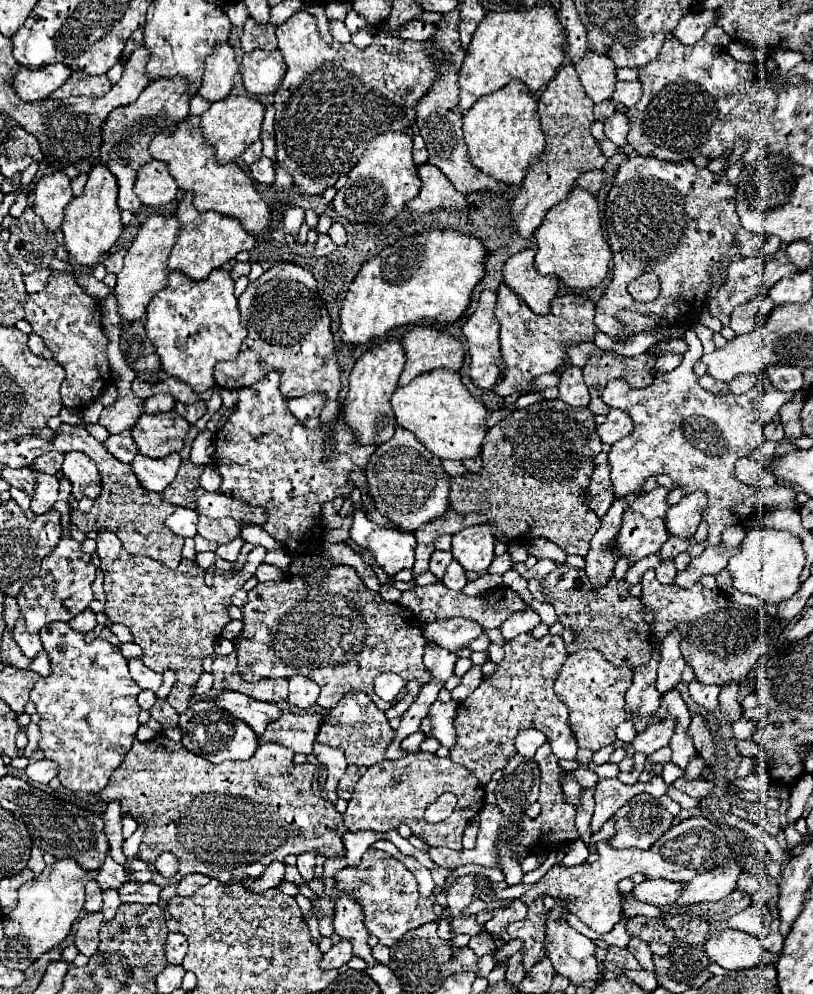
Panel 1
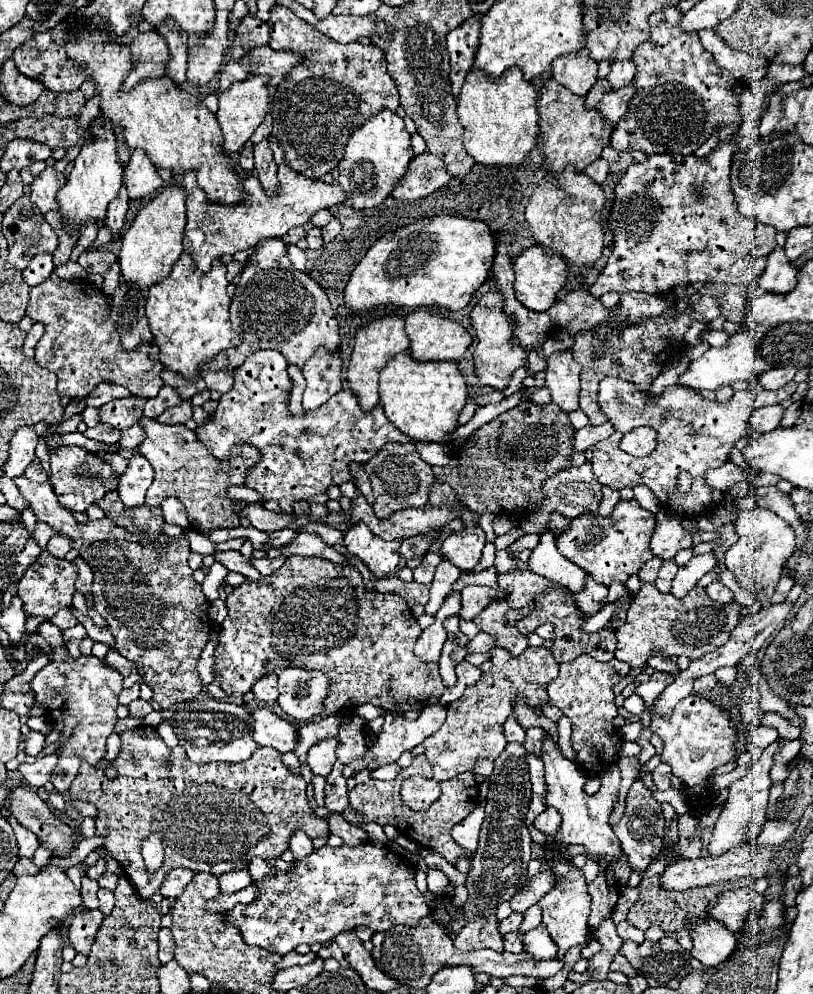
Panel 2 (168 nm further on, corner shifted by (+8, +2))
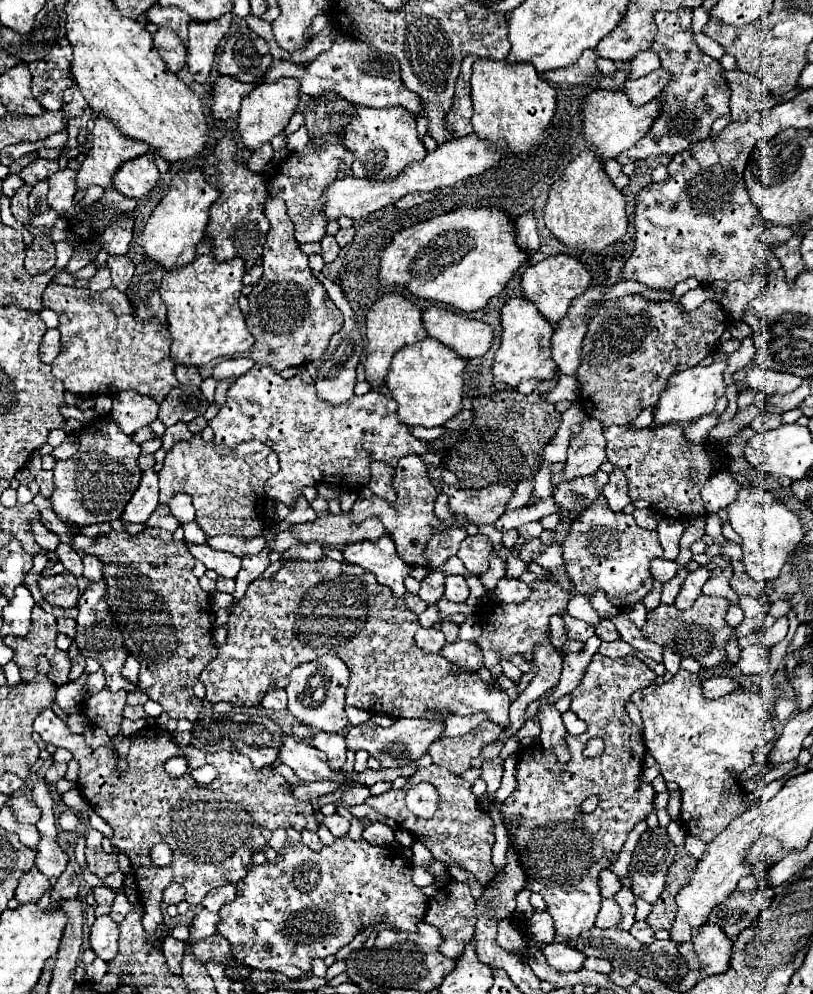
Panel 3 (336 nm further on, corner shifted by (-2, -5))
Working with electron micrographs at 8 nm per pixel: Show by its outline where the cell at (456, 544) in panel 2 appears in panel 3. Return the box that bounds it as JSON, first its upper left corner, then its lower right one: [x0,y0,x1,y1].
[458,533,492,575]

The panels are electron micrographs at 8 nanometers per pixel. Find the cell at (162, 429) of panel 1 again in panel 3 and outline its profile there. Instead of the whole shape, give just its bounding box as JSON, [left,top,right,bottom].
[160,433,278,537]

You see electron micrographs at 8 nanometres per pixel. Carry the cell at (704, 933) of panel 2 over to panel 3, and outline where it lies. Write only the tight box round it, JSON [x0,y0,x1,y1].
[692,925,732,975]

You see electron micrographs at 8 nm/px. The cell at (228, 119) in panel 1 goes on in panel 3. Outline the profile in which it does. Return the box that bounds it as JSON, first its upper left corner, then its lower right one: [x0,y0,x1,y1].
[238,77,300,151]

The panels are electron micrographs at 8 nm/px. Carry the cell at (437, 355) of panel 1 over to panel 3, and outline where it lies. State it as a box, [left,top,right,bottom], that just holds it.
[422,307,494,359]

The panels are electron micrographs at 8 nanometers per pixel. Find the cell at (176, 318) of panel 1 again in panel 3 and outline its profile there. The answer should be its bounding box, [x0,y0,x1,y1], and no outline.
[160,241,254,367]

